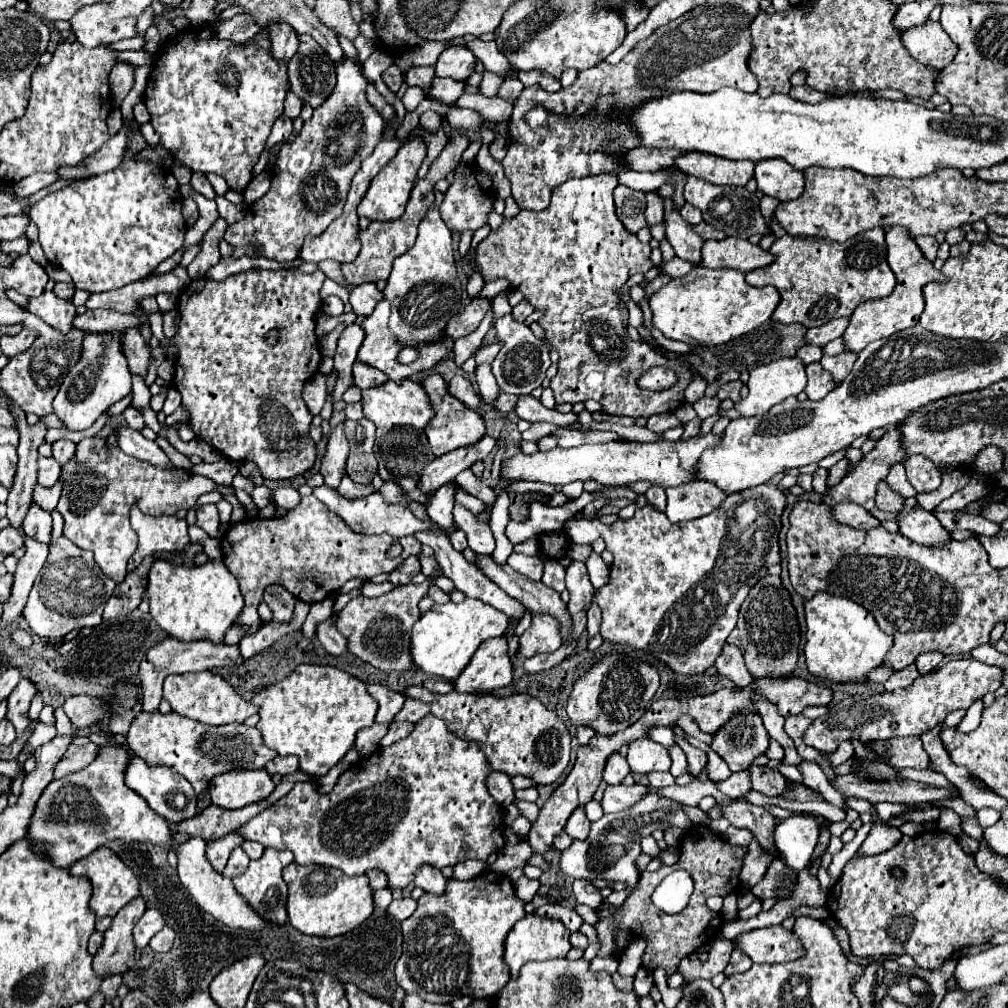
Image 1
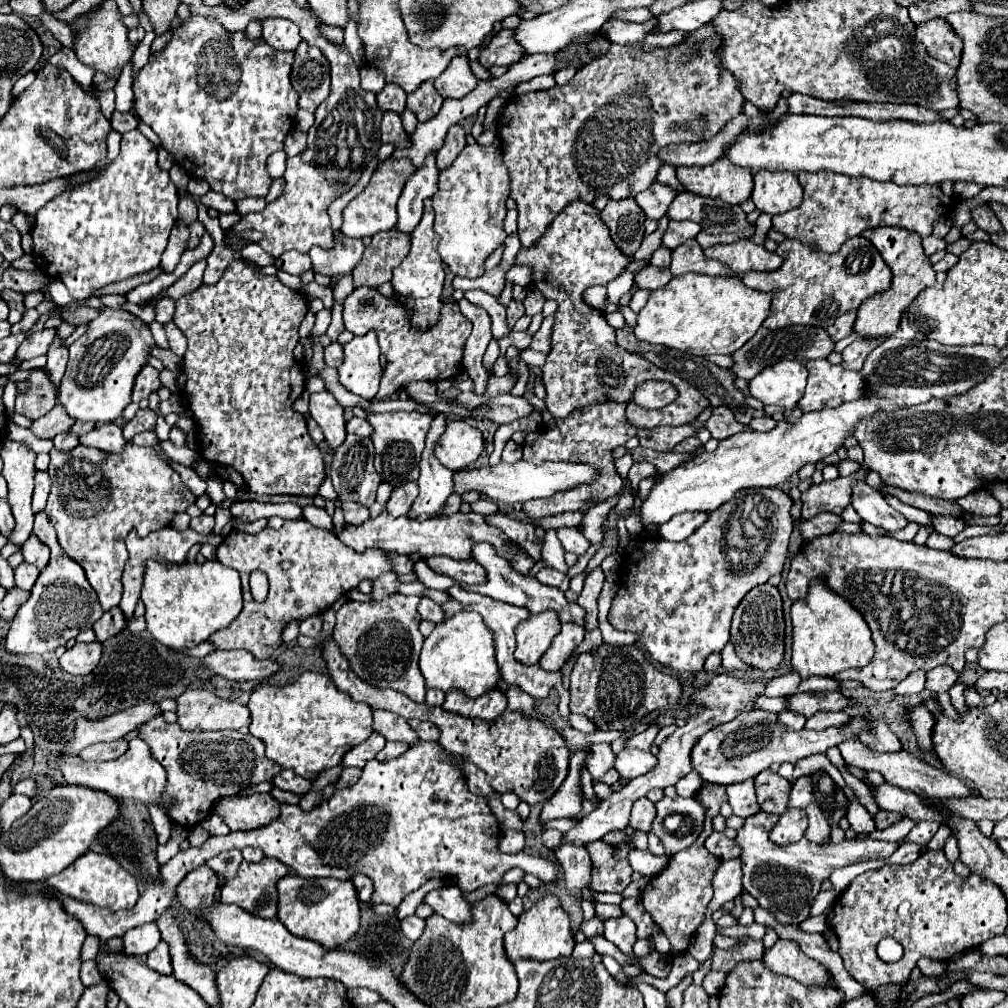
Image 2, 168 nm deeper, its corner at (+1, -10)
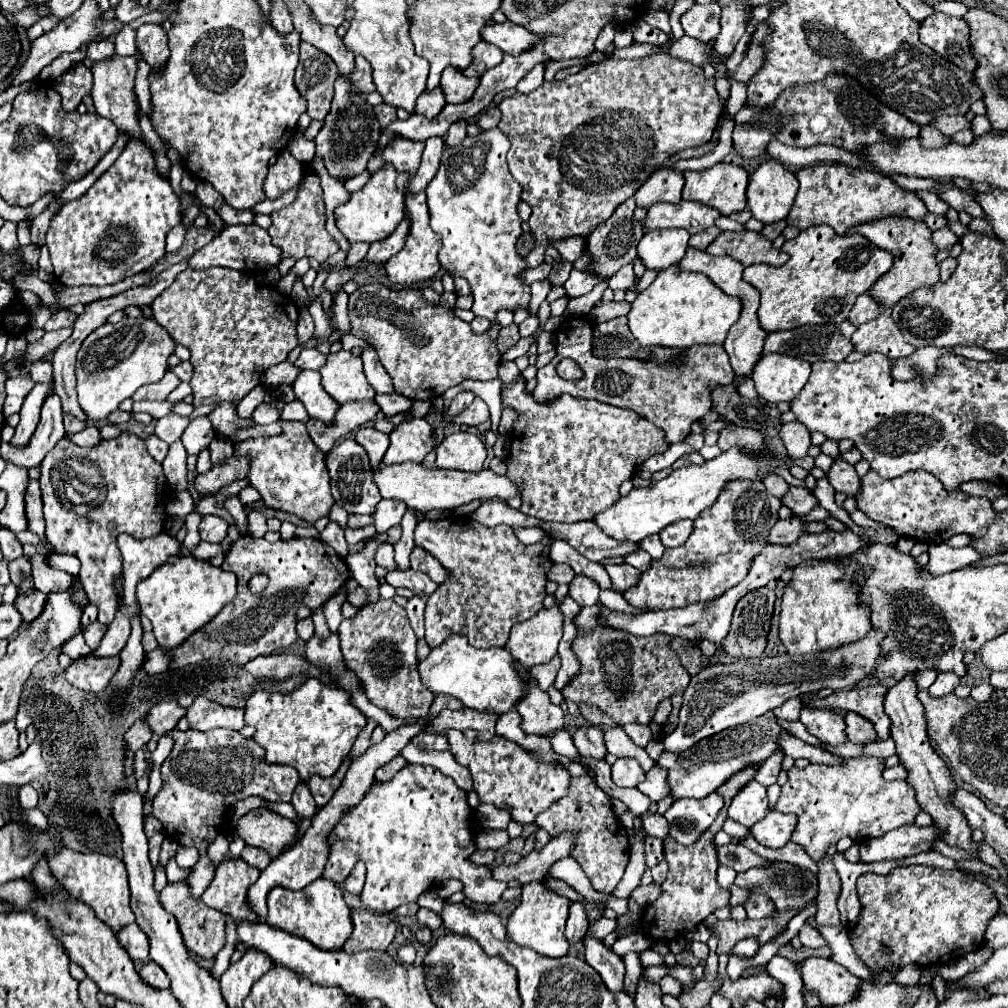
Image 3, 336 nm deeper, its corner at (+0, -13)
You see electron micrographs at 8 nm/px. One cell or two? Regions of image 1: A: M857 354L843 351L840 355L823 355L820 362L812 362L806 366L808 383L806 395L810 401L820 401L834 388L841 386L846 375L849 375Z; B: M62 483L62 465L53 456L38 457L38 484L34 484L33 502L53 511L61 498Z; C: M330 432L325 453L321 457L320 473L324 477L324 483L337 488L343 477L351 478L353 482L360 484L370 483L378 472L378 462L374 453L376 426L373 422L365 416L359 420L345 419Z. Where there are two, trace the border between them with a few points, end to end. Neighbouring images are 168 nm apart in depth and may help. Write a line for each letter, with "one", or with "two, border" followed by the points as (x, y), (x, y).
A: two, border (820, 362), (831, 375), (835, 387)
B: two, border (61, 475), (51, 486), (45, 487), (40, 483), (38, 484)
C: two, border (342, 422), (343, 433), (349, 447), (348, 457), (345, 460), (345, 474), (347, 476)

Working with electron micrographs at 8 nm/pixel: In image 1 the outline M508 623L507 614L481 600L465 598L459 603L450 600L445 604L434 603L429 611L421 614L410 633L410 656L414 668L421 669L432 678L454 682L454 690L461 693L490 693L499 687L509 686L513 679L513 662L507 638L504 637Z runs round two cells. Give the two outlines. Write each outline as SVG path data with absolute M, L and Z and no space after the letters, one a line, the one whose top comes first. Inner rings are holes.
M465 598L463 602L434 603L431 609L421 614L413 624L410 637L410 656L414 668L421 669L432 678L454 682L468 667L478 647L490 638L504 636L509 623L507 614L481 600Z
M507 638L487 639L478 647L468 667L454 681L454 690L461 693L490 693L512 683L513 662Z

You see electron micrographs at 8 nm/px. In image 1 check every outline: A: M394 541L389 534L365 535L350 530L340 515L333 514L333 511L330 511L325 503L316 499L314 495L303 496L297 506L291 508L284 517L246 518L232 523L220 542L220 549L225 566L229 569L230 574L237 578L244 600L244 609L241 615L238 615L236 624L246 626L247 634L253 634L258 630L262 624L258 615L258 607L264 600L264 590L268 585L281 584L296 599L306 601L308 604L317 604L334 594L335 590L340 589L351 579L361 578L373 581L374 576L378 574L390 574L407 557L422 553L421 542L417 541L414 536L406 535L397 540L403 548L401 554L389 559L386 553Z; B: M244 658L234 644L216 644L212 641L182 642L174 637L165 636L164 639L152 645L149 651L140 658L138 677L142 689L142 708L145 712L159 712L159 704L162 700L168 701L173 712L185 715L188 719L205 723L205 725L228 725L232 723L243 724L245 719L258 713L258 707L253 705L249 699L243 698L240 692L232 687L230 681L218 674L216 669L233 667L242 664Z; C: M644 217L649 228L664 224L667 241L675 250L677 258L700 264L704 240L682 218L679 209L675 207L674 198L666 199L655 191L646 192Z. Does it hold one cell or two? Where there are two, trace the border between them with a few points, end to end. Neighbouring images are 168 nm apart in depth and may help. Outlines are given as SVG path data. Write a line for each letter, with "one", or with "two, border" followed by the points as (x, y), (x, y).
A: one
B: two, border (215, 670), (213, 668), (204, 668), (200, 671), (169, 674), (163, 682), (162, 699)
C: two, border (660, 196), (663, 205), (664, 223)

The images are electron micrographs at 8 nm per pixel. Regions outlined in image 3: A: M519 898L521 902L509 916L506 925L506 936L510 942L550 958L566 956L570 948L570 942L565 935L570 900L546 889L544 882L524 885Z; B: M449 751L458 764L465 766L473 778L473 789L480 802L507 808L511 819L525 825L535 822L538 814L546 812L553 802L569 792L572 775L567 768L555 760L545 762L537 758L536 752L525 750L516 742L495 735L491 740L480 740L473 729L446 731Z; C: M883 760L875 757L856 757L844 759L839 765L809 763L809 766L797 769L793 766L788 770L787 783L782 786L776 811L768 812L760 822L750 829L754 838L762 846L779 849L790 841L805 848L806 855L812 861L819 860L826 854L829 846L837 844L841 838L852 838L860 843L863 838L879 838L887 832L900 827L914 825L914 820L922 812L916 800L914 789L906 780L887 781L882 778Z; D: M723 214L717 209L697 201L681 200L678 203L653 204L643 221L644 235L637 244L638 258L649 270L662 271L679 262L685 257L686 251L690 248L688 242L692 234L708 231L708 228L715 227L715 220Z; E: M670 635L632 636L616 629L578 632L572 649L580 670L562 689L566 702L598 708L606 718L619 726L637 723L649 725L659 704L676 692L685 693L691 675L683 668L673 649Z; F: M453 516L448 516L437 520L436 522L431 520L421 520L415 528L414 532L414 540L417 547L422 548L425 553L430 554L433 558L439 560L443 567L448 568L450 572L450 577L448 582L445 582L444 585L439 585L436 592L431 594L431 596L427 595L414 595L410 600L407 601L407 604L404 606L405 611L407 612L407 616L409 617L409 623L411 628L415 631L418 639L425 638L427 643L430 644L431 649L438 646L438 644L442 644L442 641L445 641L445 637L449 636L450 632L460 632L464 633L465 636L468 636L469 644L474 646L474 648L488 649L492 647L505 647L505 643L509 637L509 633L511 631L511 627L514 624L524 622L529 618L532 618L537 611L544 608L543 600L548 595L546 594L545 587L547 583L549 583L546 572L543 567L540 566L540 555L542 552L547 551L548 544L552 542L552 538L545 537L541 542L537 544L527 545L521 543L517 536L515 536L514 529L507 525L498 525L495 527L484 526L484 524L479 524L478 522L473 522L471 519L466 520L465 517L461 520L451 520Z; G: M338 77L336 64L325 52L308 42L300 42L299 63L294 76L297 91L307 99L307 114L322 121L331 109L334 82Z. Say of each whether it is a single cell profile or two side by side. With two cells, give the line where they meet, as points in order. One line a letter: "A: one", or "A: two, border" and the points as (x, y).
A: one
B: one
C: two, border (776, 811), (792, 812), (796, 816), (797, 820), (792, 831), (792, 840)
D: two, border (645, 230), (683, 227), (691, 234)
E: one
F: two, border (428, 596), (423, 612), (424, 637)
G: one

